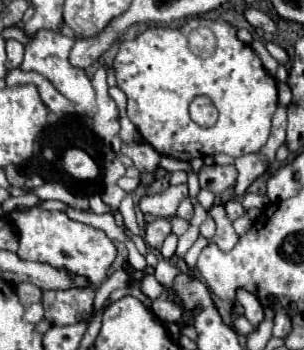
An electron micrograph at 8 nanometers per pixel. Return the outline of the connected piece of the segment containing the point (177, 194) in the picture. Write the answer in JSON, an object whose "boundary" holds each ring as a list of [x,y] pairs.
{"boundary":[[[183,183],[183,185],[171,185],[169,189],[165,189],[159,195],[143,197],[141,203],[139,203],[139,207],[147,215],[171,219],[171,217],[175,217],[175,211],[177,211],[179,203],[187,197],[187,193],[189,193],[187,183]]]}

